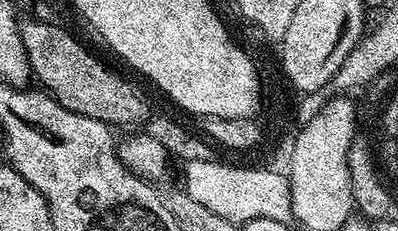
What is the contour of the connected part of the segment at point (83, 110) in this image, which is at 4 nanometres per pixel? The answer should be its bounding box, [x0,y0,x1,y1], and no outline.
[20,18,145,126]

